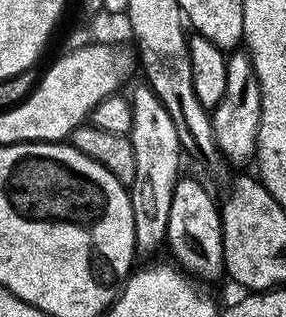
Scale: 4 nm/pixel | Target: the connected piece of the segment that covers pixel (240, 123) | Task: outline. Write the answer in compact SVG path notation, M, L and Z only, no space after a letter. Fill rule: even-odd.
M233 52L226 57L227 84L223 91L222 99L211 110L213 120L213 135L217 146L221 150L221 157L226 163L233 166L241 166L244 162L252 163L257 152L257 137L259 136L259 124L261 123L261 85L255 76L253 61L248 53Z

